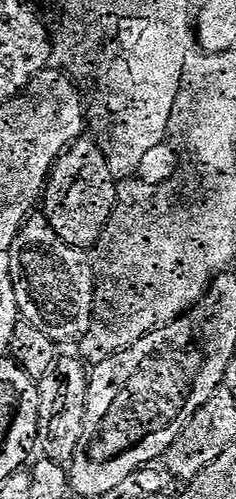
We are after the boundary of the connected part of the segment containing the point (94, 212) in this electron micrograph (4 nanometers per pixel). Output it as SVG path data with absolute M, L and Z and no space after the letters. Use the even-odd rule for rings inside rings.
M79 139L58 157L50 172L44 194L44 216L64 243L77 249L93 250L104 235L118 202L118 187L119 182L108 167L106 152L93 139Z

